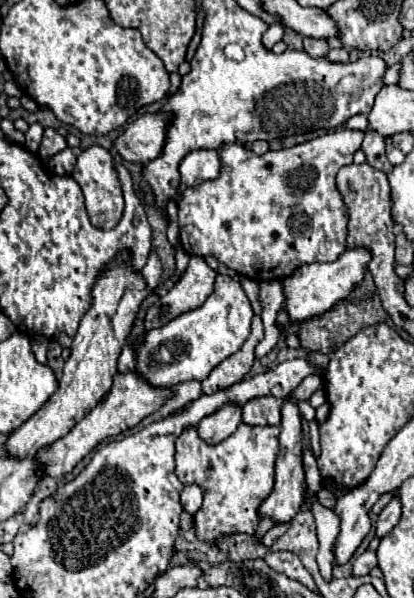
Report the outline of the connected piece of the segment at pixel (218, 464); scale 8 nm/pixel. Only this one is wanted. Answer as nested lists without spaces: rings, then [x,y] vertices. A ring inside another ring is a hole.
[[[240,424],[238,430],[222,440],[220,444],[208,446],[198,438],[198,432],[194,428],[184,430],[176,438],[176,474],[180,482],[184,484],[200,484],[204,488],[204,504],[202,508],[194,514],[194,526],[196,534],[200,540],[216,540],[222,538],[224,534],[236,534],[236,532],[246,532],[252,534],[254,522],[258,522],[258,506],[262,500],[268,498],[268,494],[274,488],[274,462],[278,456],[278,426],[266,426],[266,428],[254,428],[250,424]],[[258,430],[262,432],[260,436],[266,438],[266,452],[256,452],[256,434]]]

